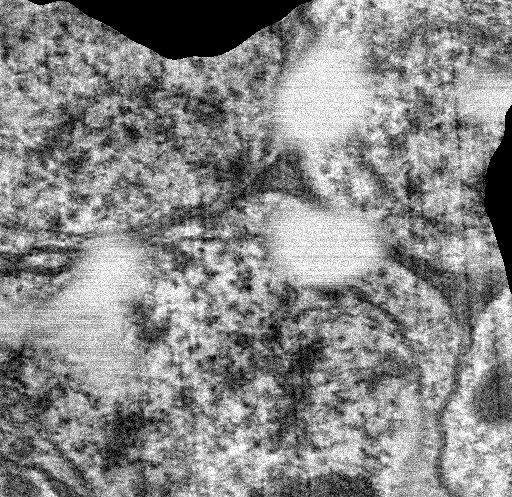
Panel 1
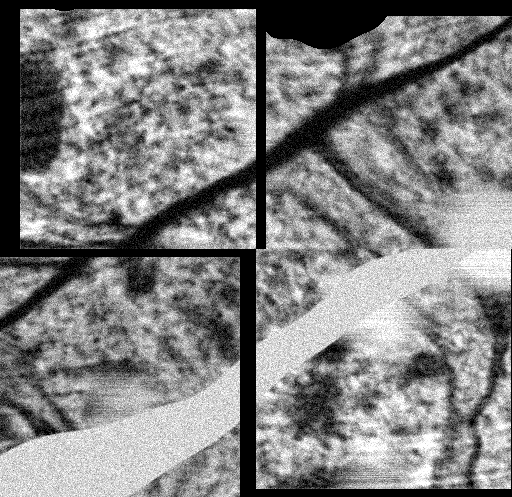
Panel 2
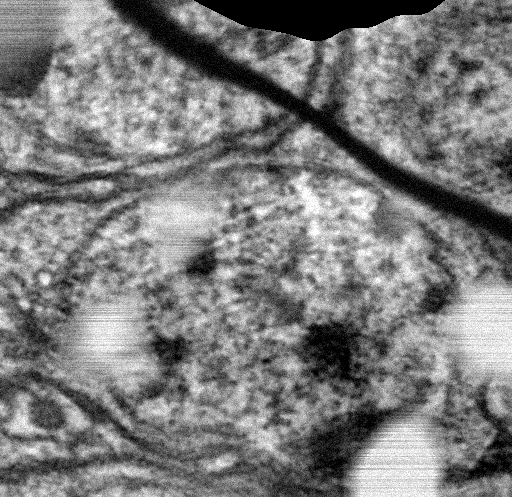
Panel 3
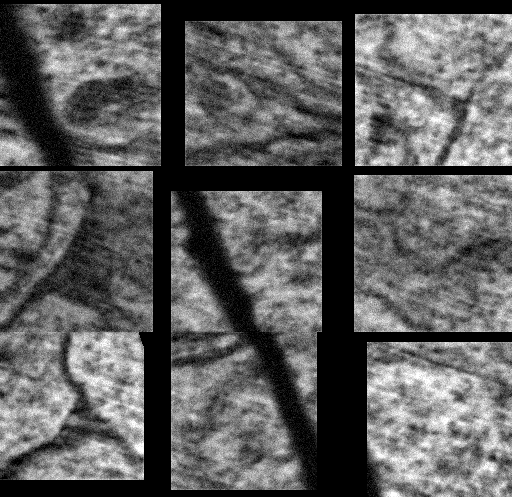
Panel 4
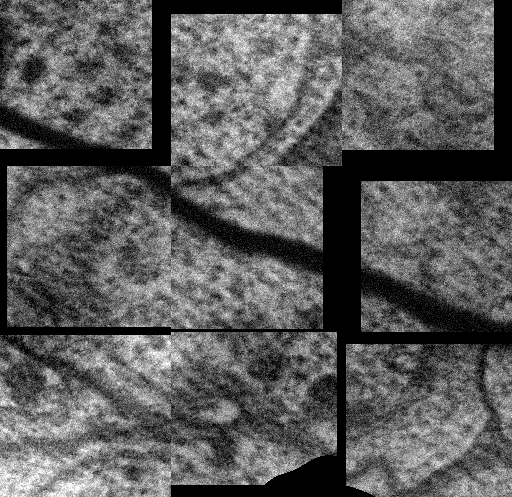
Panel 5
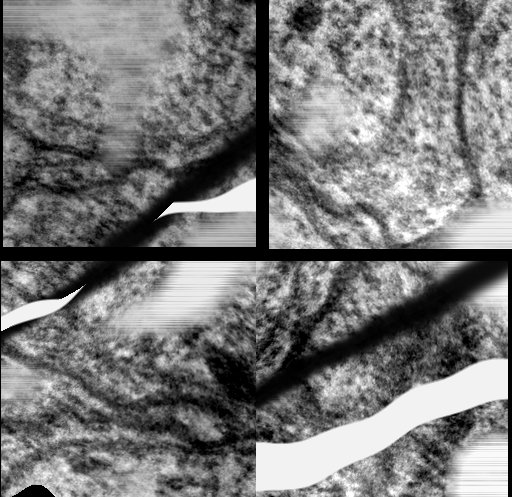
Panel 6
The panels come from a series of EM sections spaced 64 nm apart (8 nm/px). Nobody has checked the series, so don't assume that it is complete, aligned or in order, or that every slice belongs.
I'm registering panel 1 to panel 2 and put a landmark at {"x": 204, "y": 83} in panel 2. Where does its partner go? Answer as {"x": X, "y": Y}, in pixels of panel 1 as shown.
{"x": 149, "y": 103}

